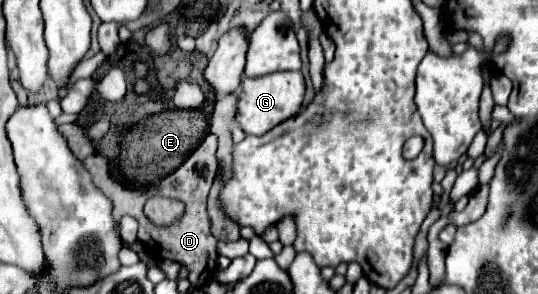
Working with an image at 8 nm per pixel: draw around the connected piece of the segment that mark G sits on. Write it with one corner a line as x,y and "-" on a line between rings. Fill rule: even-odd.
278,71
268,73
262,77
244,77
242,79
242,93
238,97
236,107
236,121
240,123
246,135
264,135
276,123
292,117
296,109
302,107
304,99
304,77
300,71

